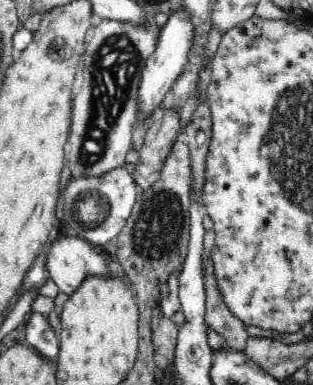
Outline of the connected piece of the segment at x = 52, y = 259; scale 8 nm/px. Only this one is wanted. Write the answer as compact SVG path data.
M75 233L54 240L46 257L45 265L48 271L48 278L58 286L59 292L68 295L77 290L87 275L109 274L106 269L106 263L104 263L104 255L98 255L85 239L82 239Z

